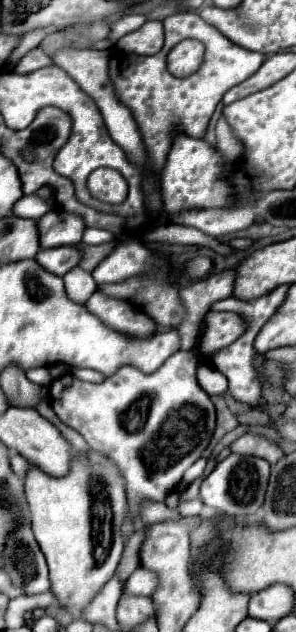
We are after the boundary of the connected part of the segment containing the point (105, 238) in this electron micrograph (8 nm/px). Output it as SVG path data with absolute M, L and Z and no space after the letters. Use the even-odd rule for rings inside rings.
M86 228L84 230L84 244L104 244L114 240L114 234L100 228Z

